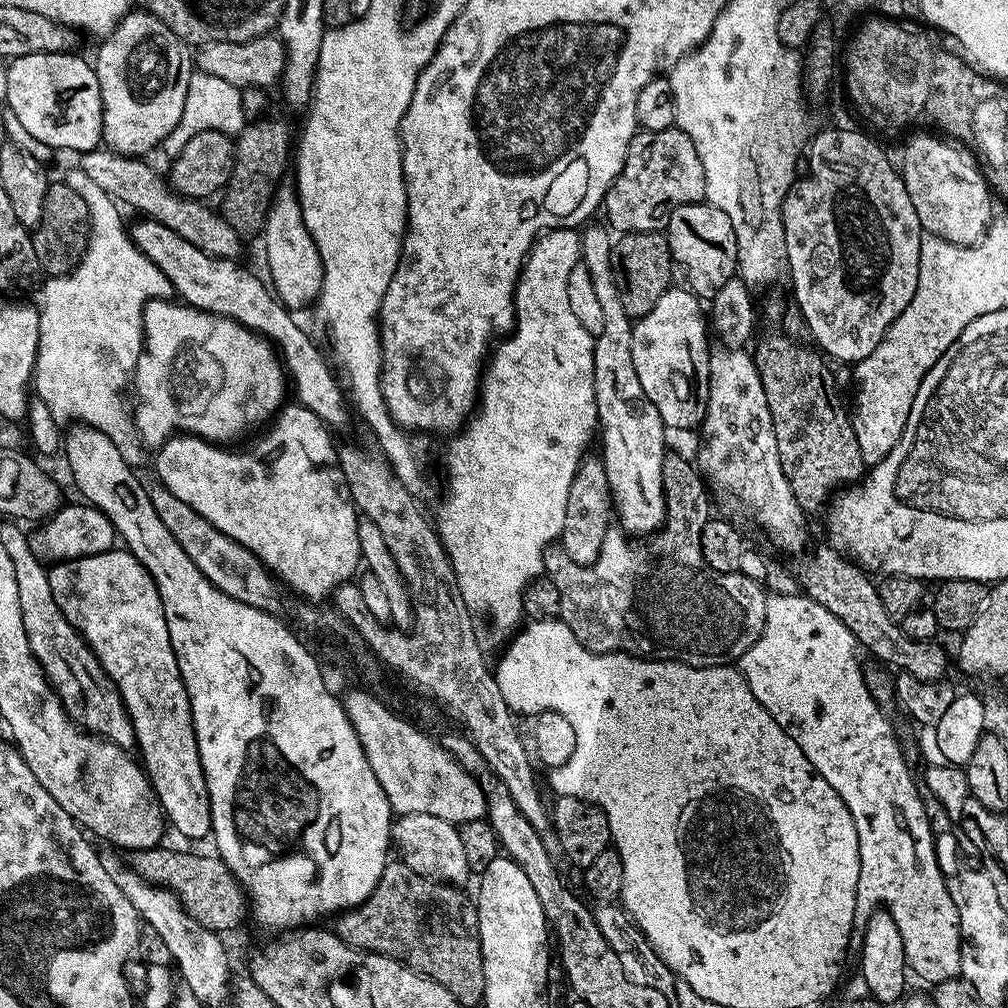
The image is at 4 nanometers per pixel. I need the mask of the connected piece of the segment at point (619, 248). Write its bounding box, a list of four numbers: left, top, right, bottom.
[612,231,673,318]

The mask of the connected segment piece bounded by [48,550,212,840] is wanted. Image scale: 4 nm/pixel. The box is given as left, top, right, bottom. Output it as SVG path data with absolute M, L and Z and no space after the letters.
M113 550L83 556L77 560L56 562L48 568L50 594L58 602L58 610L66 614L70 626L80 631L92 648L92 653L106 670L106 674L118 686L122 702L130 714L134 726L136 748L144 755L142 767L148 773L148 781L156 791L156 798L167 823L180 836L188 840L200 840L212 831L210 798L206 790L206 778L198 754L198 742L192 725L190 698L178 670L174 650L170 646L170 630L166 630L166 618L154 578L127 550Z

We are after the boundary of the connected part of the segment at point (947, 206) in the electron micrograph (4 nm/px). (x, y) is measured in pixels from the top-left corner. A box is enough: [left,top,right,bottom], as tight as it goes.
[898,134,994,246]

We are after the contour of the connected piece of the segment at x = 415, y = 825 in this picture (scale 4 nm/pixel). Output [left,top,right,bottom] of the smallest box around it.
[391,814,470,886]

